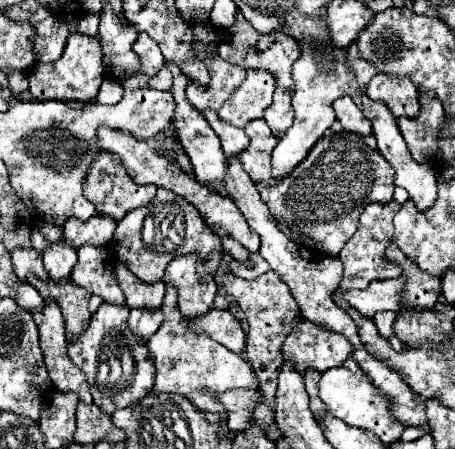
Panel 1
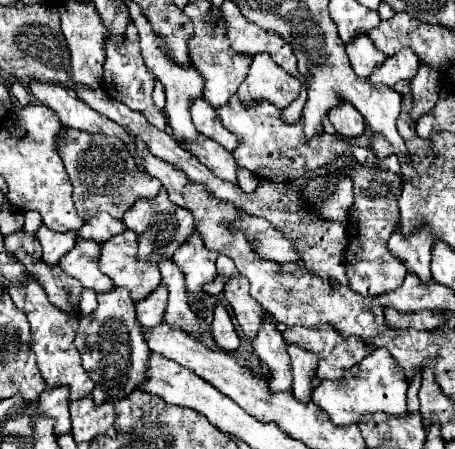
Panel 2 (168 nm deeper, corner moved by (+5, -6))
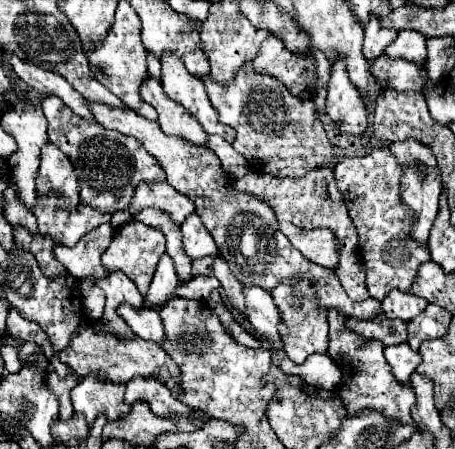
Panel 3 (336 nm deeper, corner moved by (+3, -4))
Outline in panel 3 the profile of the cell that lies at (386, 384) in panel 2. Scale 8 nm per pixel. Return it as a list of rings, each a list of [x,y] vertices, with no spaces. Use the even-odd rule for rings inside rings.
[[[404,342],[404,344],[384,348],[384,356],[386,356],[386,362],[392,368],[396,382],[410,386],[410,376],[416,370],[416,366],[420,364],[420,354],[412,352],[410,346]]]

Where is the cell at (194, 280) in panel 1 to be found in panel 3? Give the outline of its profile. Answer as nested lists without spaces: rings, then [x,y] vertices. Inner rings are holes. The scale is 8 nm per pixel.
[[[190,214],[180,228],[182,228],[182,246],[190,260],[200,260],[206,256],[210,256],[210,258],[220,256],[220,252],[214,244],[214,238],[204,228],[198,214]]]

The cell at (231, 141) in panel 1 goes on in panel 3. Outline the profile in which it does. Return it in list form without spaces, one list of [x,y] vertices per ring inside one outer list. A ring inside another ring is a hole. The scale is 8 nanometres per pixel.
[[[170,54],[162,58],[162,88],[174,102],[182,104],[192,116],[208,130],[208,134],[218,134],[228,142],[234,142],[234,130],[226,124],[220,124],[216,110],[212,108],[206,86],[200,78],[188,74],[184,64]]]

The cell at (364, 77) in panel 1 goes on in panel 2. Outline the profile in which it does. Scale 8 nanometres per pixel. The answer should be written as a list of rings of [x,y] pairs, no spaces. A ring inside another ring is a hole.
[[[368,34],[354,36],[354,42],[350,42],[346,46],[346,54],[350,58],[350,64],[352,64],[354,72],[356,72],[356,76],[360,76],[360,78],[370,76],[372,70],[386,60],[382,56],[382,52],[378,52],[378,48],[374,48]]]

